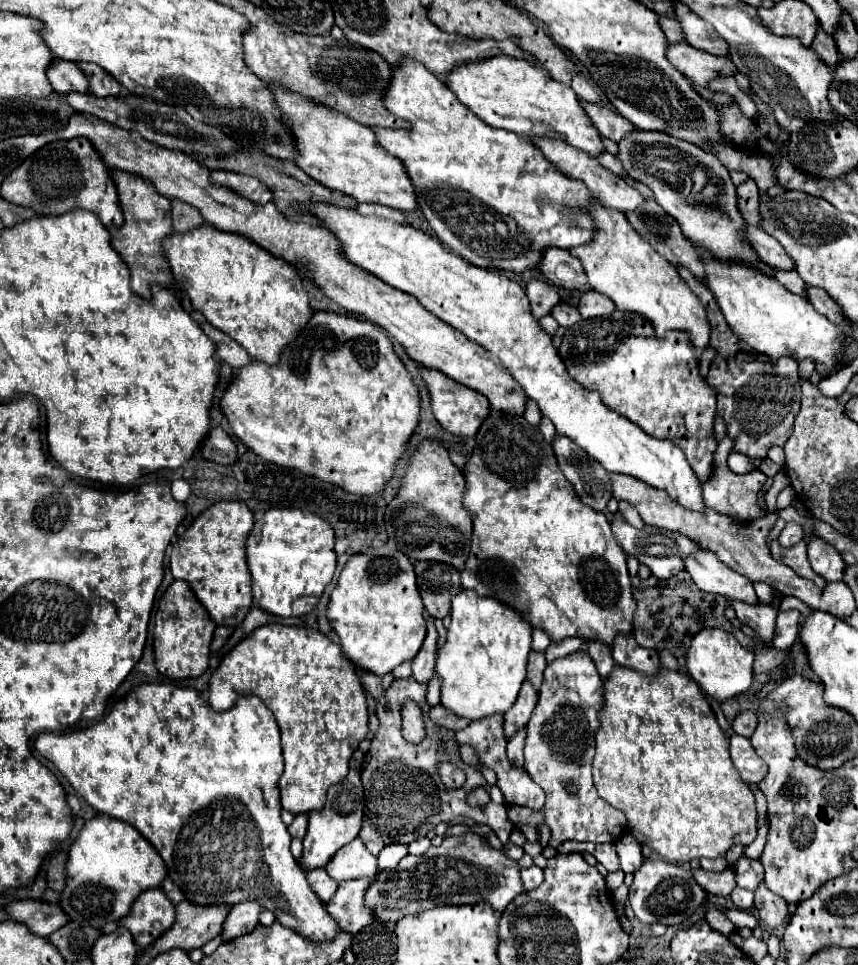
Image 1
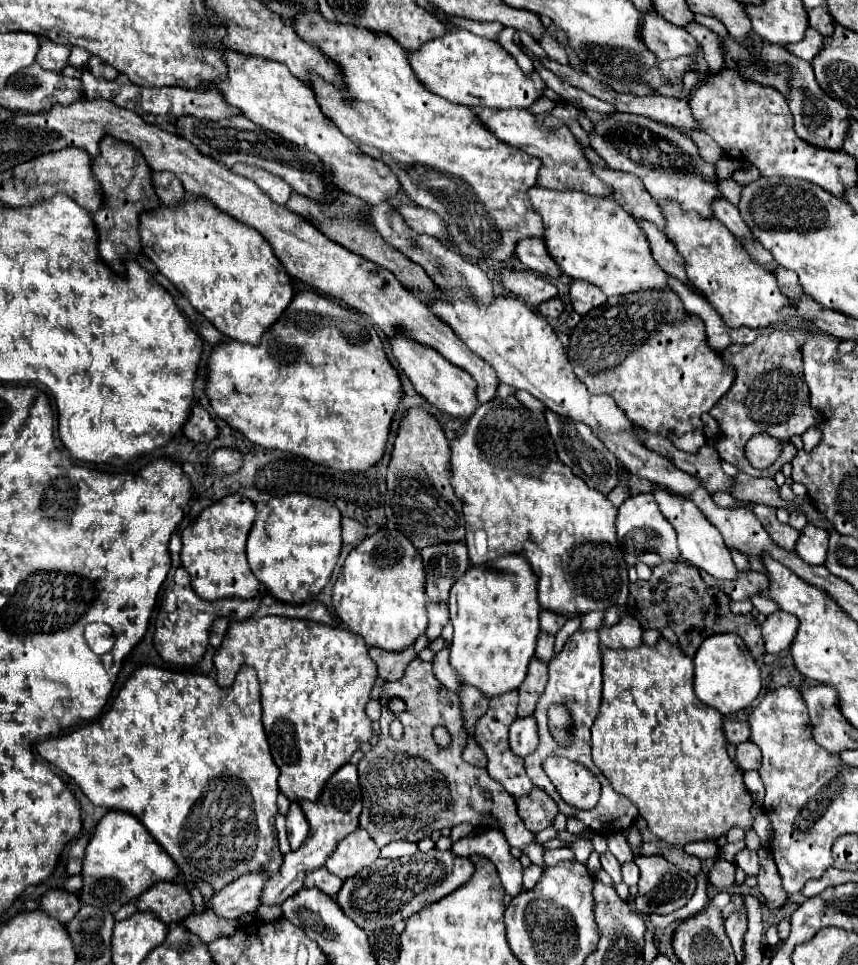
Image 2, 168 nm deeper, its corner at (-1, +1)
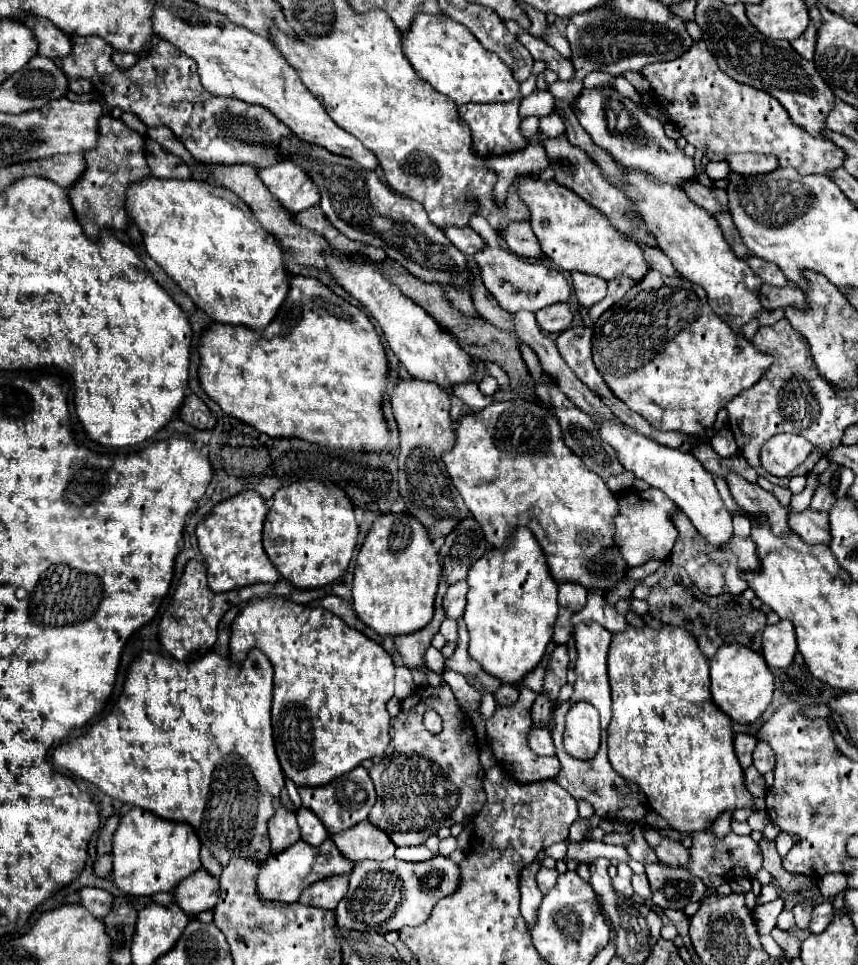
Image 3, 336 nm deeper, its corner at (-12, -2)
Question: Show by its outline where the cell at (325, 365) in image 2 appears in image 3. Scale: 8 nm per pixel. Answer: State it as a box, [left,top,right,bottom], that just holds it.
[198,275,390,451]

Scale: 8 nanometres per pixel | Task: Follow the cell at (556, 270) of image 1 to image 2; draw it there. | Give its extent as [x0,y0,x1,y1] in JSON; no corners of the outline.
[517,238,563,278]

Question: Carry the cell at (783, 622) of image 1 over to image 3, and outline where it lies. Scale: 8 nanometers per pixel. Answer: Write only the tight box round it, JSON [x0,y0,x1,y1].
[762,621,796,667]

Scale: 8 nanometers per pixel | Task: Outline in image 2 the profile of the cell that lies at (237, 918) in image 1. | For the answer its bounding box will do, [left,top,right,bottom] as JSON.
[261,764,361,906]

